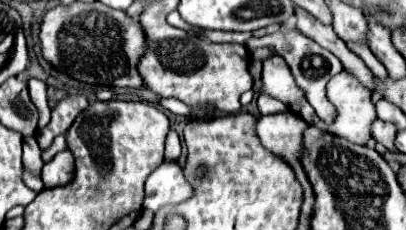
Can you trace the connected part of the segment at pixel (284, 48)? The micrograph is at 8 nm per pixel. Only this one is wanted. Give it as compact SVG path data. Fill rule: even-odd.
M281 25L280 29L276 33L268 34L263 37L252 36L249 39L248 49L252 51L254 47L270 47L274 49L278 55L282 55L296 79L296 85L306 93L310 105L316 109L316 113L326 119L326 121L332 121L334 119L334 107L328 103L326 99L326 83L338 75L342 71L342 65L338 61L338 57L334 57L332 53L328 53L328 50L320 47L315 41L302 34L296 28L289 28Z

